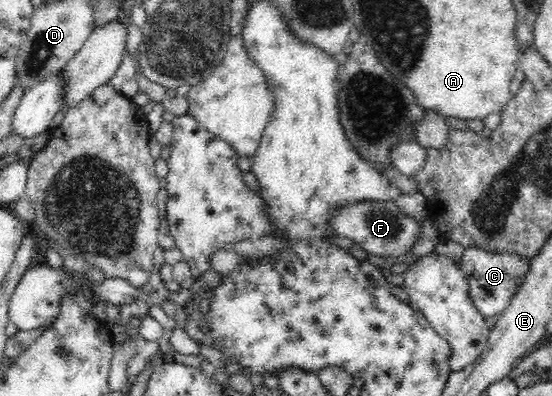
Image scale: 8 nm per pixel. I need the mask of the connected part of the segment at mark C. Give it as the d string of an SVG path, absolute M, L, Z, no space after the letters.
M467 247L459 263L470 287L470 296L481 315L499 317L510 304L530 268L530 261L516 253L489 253L480 247Z

